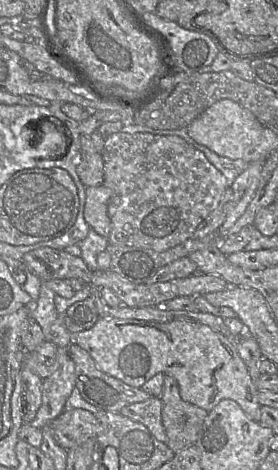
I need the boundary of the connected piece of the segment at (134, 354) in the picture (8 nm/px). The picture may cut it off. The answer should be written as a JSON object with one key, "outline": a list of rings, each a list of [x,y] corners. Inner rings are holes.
{"outline":[[[105,317],[99,318],[91,328],[74,334],[73,342],[91,355],[101,371],[129,386],[141,388],[144,383],[157,373],[170,375],[178,382],[182,400],[209,412],[221,400],[231,399],[242,408],[251,420],[260,423],[262,406],[258,401],[259,390],[238,354],[235,342],[229,341],[225,336],[212,330],[207,325],[181,320],[161,323]]]}

